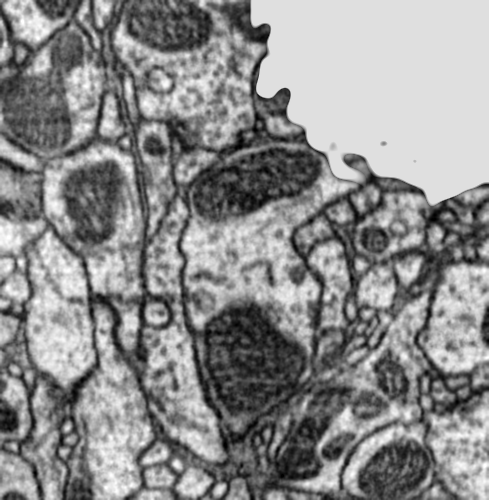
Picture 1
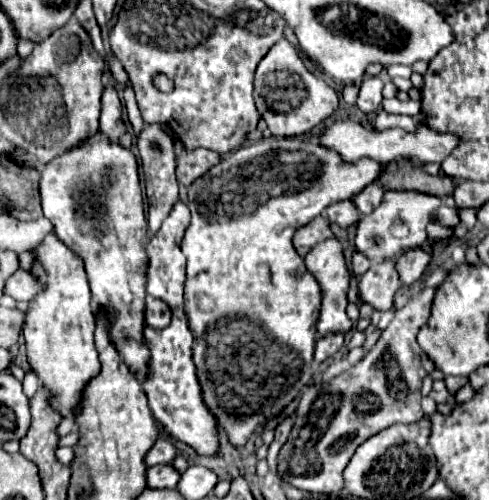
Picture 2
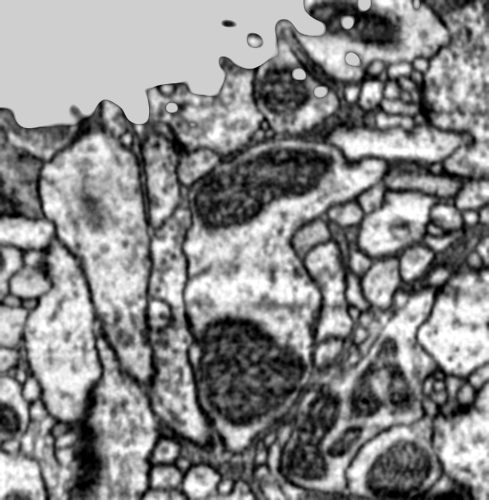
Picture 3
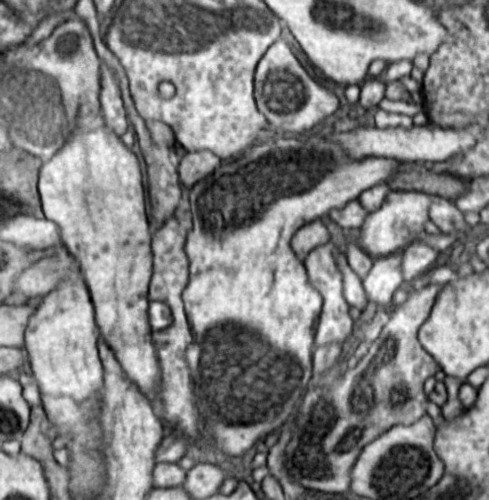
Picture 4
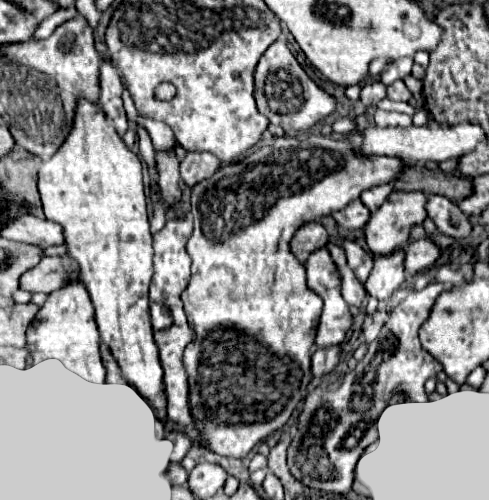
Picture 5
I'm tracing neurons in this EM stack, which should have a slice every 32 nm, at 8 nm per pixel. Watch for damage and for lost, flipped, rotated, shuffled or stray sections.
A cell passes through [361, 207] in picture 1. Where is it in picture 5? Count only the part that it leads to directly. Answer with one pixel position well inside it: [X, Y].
[372, 198]

